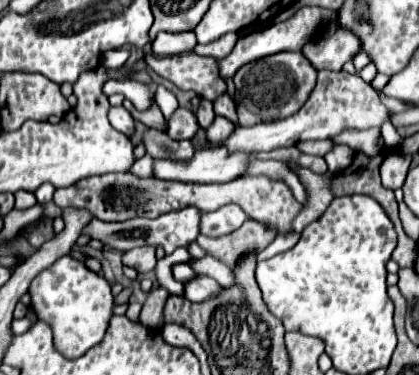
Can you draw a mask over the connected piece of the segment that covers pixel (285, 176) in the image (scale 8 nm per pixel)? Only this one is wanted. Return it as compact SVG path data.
M255 159L255 163L251 163L251 167L247 167L247 175L253 175L253 177L265 175L273 181L287 183L291 189L295 189L299 185L297 177L283 161L259 161L259 159Z

